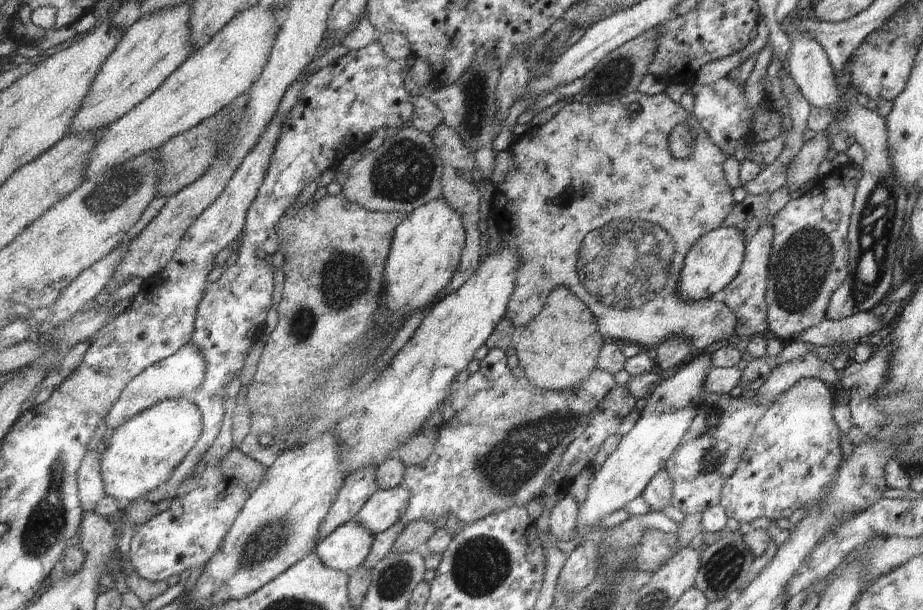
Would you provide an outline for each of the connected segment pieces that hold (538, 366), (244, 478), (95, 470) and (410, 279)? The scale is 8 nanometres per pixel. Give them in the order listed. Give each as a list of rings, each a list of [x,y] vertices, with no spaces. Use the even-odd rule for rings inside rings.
[[[560,286],[551,292],[544,309],[525,326],[521,337],[514,344],[519,366],[525,370],[525,376],[539,388],[549,392],[576,393],[584,387],[583,382],[591,378],[600,368],[600,356],[605,337],[599,330],[596,316],[570,288]]]
[[[233,449],[221,465],[222,473],[225,479],[235,478],[241,484],[251,484],[251,482],[260,482],[265,480],[268,474],[268,467],[252,460],[251,456],[243,454],[239,449]]]
[[[90,448],[79,469],[80,499],[85,512],[95,511],[99,502],[108,494],[102,476],[101,461],[94,448]]]
[[[445,198],[435,199],[417,208],[398,226],[386,262],[387,292],[393,304],[405,304],[405,312],[420,310],[426,314],[441,301],[442,291],[458,272],[466,247],[466,227],[462,216]]]

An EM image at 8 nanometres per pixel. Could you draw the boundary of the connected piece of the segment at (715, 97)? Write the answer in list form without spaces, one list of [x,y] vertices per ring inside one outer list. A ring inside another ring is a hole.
[[[728,77],[716,80],[713,84],[702,85],[696,83],[688,91],[694,96],[692,112],[698,118],[702,127],[706,129],[719,148],[726,153],[727,158],[735,156],[735,146],[742,143],[742,138],[749,132],[749,124],[753,119],[751,109],[744,97],[744,85]]]

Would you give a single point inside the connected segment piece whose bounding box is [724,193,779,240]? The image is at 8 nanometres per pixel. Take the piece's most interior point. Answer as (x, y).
(751, 213)

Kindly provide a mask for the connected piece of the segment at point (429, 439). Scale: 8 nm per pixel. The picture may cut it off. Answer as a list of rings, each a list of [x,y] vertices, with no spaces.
[[[436,412],[435,416],[428,419],[423,432],[417,438],[398,448],[396,457],[401,459],[407,467],[417,467],[426,463],[434,454],[436,444],[439,442],[442,422],[440,412]]]

